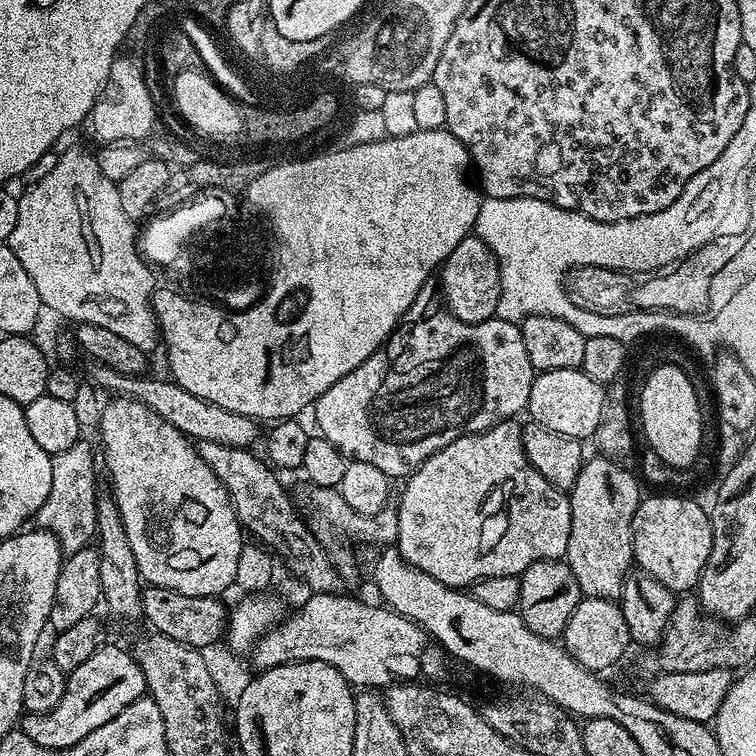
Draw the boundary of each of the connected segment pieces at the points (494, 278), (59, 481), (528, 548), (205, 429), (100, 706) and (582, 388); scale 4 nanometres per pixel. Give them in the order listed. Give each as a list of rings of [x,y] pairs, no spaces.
[[[475,234],[462,238],[458,246],[446,258],[438,269],[440,288],[444,291],[442,304],[454,318],[462,322],[477,324],[486,322],[496,316],[498,298],[500,297],[500,264],[496,255],[482,242],[482,238]]]
[[[81,439],[70,450],[62,450],[62,454],[52,457],[52,469],[50,470],[50,494],[46,494],[46,502],[36,511],[35,523],[43,531],[54,534],[54,538],[60,543],[61,553],[77,552],[89,547],[96,536],[96,464],[98,468],[98,456],[92,453],[93,445]]]
[[[515,419],[503,420],[490,426],[490,430],[482,430],[478,434],[466,434],[462,438],[454,438],[454,442],[450,442],[450,446],[442,446],[442,450],[438,450],[438,454],[430,454],[430,458],[426,458],[426,462],[422,462],[422,466],[418,466],[413,470],[412,475],[403,481],[404,489],[400,492],[400,505],[395,505],[394,508],[396,525],[398,526],[394,547],[407,564],[430,574],[430,578],[438,578],[438,582],[442,582],[446,586],[464,590],[478,580],[494,578],[495,576],[519,576],[521,572],[534,566],[534,562],[539,560],[564,560],[567,557],[568,543],[570,542],[570,502],[568,496],[561,489],[546,482],[546,478],[542,478],[542,474],[538,474],[538,470],[534,470],[534,466],[526,458],[526,450],[522,446],[524,429],[519,423],[517,425],[516,423]]]
[[[97,367],[95,371],[96,373],[90,377],[90,380],[97,389],[103,390],[103,388],[105,388],[106,391],[112,392],[108,394],[115,394],[117,397],[127,398],[129,400],[137,400],[138,402],[142,402],[142,406],[150,406],[150,410],[154,410],[154,414],[158,414],[158,418],[166,418],[166,422],[170,422],[170,426],[174,426],[180,433],[186,437],[191,438],[193,441],[197,442],[200,440],[205,440],[206,442],[218,442],[222,446],[234,446],[235,448],[251,449],[253,447],[252,443],[254,443],[256,439],[256,443],[261,439],[262,428],[261,425],[257,423],[257,421],[251,420],[251,418],[249,418],[249,416],[246,414],[234,414],[230,410],[222,410],[222,406],[218,406],[214,402],[206,402],[202,398],[198,398],[198,394],[190,394],[190,390],[182,390],[182,386],[178,386],[171,379],[165,378],[165,380],[155,380],[155,378],[152,377],[152,374],[145,374],[143,376],[127,376],[126,374],[118,374],[118,370],[110,370],[109,368],[102,367]]]
[[[105,646],[98,650],[98,654],[93,654],[87,662],[82,662],[82,666],[78,666],[78,670],[67,673],[62,702],[58,702],[58,706],[54,706],[54,710],[41,713],[29,712],[21,715],[18,728],[19,731],[26,734],[26,738],[30,738],[30,742],[38,742],[38,746],[46,746],[50,750],[62,750],[82,742],[82,738],[86,738],[86,734],[94,734],[94,730],[98,730],[98,726],[106,726],[106,722],[110,722],[110,718],[122,714],[122,710],[126,710],[126,706],[130,706],[130,702],[140,699],[145,692],[144,675],[131,651],[127,647]]]
[[[579,368],[541,372],[532,384],[526,412],[532,415],[529,416],[531,423],[584,442],[587,436],[588,439],[595,437],[598,422],[602,422],[605,391],[605,385],[594,382],[594,378],[586,378]]]

